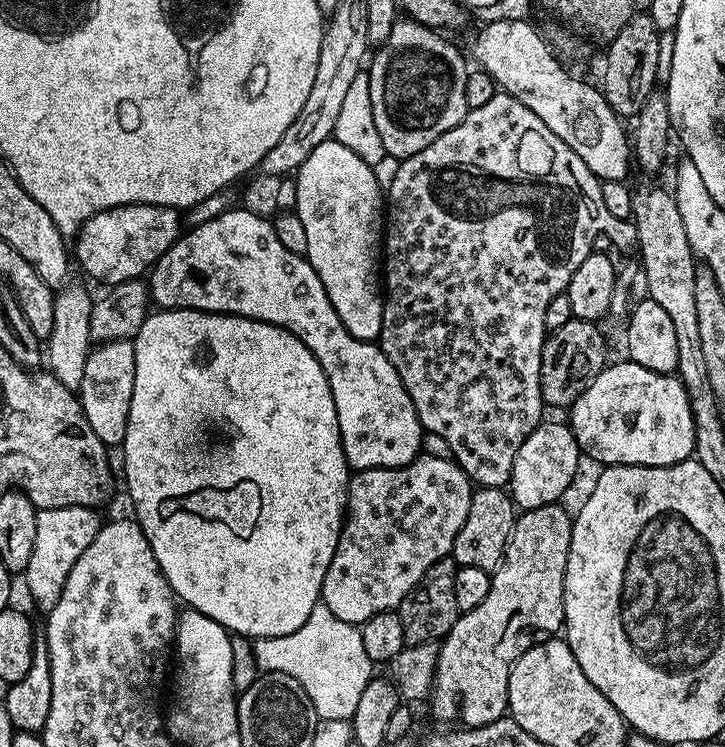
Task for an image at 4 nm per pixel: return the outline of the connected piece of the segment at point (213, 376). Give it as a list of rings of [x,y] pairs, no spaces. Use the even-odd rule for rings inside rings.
[[[194,308],[153,311],[142,322],[142,330],[138,330],[138,334],[134,338],[134,398],[130,398],[130,418],[126,422],[126,438],[122,445],[122,451],[124,451],[124,484],[128,487],[128,496],[132,499],[133,510],[136,511],[134,519],[146,534],[146,538],[150,542],[150,550],[154,550],[154,558],[158,558],[158,566],[164,577],[168,579],[168,584],[183,603],[184,600],[188,603],[185,605],[191,611],[201,612],[214,618],[214,622],[218,622],[222,627],[227,628],[229,633],[235,634],[237,637],[239,637],[238,635],[252,636],[251,638],[294,634],[294,630],[298,630],[298,626],[302,626],[302,622],[306,622],[306,618],[310,618],[310,610],[314,610],[314,606],[321,603],[326,570],[330,566],[330,562],[334,558],[334,550],[338,546],[340,530],[348,507],[350,469],[348,459],[344,457],[344,444],[340,441],[338,414],[326,374],[314,358],[314,354],[310,354],[308,347],[294,333],[273,324],[263,324],[261,320],[252,320],[248,316],[197,312]]]

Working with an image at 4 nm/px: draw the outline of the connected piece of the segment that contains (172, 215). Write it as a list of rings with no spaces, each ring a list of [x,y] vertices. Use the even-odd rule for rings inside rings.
[[[123,204],[111,210],[102,210],[94,214],[74,237],[74,260],[80,263],[80,268],[88,276],[101,280],[104,286],[121,284],[127,280],[134,280],[143,277],[151,269],[152,265],[159,260],[175,240],[182,235],[182,216],[177,209],[167,208],[161,204]]]

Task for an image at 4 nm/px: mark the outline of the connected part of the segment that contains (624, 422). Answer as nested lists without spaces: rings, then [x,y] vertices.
[[[621,358],[617,364],[609,363],[598,374],[598,378],[594,378],[594,382],[590,382],[590,386],[586,386],[586,390],[579,396],[570,406],[572,412],[572,420],[570,419],[570,427],[572,433],[576,436],[576,441],[580,447],[581,453],[585,457],[588,456],[592,460],[597,460],[600,466],[611,466],[614,464],[629,464],[630,466],[674,466],[678,462],[689,459],[696,450],[696,431],[694,430],[694,418],[690,410],[690,402],[688,394],[684,389],[683,382],[680,381],[679,375],[669,374],[666,372],[655,372],[654,370],[646,370],[646,366],[638,366],[627,358]]]

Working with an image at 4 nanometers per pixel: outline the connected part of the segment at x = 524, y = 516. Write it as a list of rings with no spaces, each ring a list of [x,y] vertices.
[[[557,502],[521,511],[512,527],[504,558],[491,573],[490,594],[482,606],[457,615],[454,626],[439,641],[440,653],[436,663],[436,678],[430,693],[432,712],[440,720],[452,720],[457,716],[466,728],[486,726],[495,720],[505,719],[508,710],[508,683],[514,662],[535,644],[555,637],[564,622],[564,583],[566,562],[570,554],[573,517]]]

